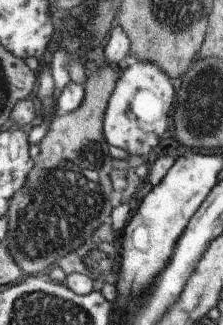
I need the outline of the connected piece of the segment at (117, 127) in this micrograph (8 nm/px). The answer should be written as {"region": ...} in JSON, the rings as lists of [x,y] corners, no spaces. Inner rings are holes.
{"region":[[[130,60],[123,64],[122,78],[110,96],[104,119],[103,132],[107,144],[120,148],[129,155],[147,154],[159,144],[161,134],[167,130],[167,118],[175,95],[176,82],[169,80],[166,72],[151,61]]]}

